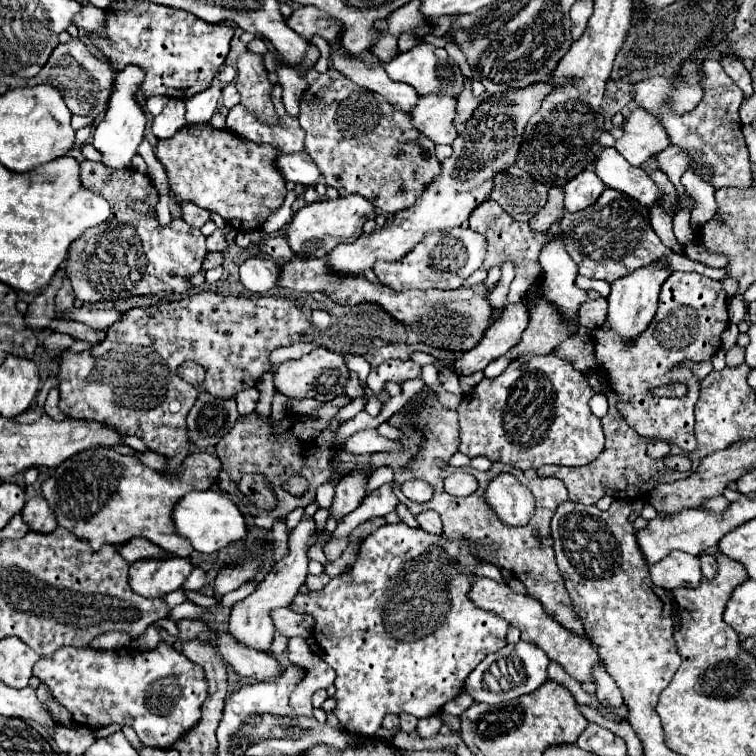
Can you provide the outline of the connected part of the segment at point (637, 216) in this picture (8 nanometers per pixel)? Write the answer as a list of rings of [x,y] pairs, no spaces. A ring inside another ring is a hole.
[[[605,189],[601,197],[583,211],[565,213],[561,219],[561,239],[567,253],[579,267],[579,275],[603,279],[607,283],[613,283],[639,267],[657,263],[659,259],[665,259],[665,263],[673,271],[695,271],[715,281],[727,277],[723,269],[709,269],[703,263],[691,261],[689,257],[677,255],[669,247],[665,247],[651,229],[649,209],[615,189]]]

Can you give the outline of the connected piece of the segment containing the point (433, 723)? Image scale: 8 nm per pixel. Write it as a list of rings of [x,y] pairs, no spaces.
[[[431,715],[431,717],[427,717],[427,719],[419,719],[419,723],[417,723],[417,733],[419,733],[421,737],[437,735],[441,723],[443,723],[441,715]]]

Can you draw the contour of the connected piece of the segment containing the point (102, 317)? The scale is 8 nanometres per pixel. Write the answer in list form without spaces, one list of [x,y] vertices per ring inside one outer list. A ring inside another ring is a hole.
[[[73,307],[65,311],[65,317],[79,319],[93,329],[107,329],[119,319],[119,313],[117,311],[97,311],[97,309],[87,309],[87,307],[81,307],[81,309]]]

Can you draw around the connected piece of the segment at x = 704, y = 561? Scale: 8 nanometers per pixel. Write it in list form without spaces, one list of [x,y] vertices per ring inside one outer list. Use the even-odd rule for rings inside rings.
[[[699,555],[701,557],[701,567],[703,567],[703,575],[707,579],[711,579],[717,571],[717,565],[715,565],[715,557],[713,555]]]

